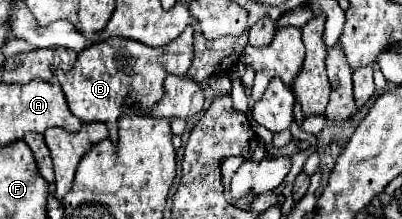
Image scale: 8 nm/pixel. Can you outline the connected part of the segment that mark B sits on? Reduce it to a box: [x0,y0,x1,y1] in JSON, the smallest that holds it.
[56,25,194,123]

